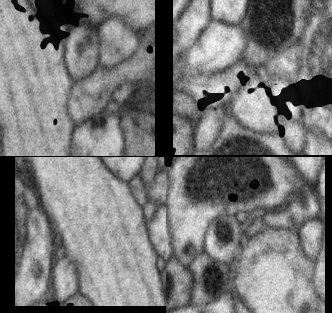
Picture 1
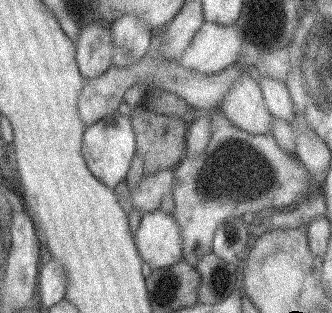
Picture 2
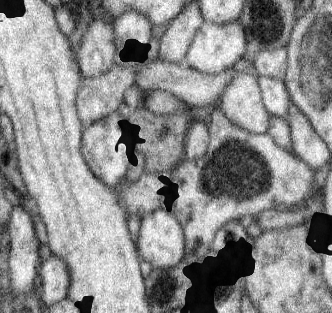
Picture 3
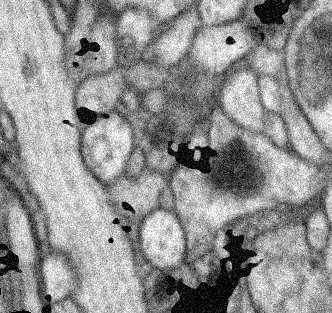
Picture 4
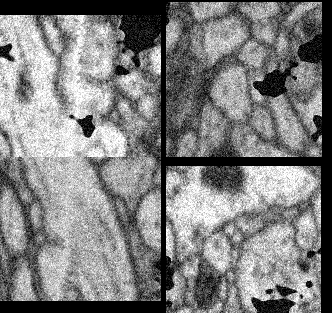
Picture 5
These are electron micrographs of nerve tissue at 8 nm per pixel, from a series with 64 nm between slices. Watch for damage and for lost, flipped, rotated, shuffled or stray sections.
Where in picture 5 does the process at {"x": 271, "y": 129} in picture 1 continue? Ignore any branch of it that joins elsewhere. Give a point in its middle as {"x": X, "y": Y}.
{"x": 228, "y": 87}

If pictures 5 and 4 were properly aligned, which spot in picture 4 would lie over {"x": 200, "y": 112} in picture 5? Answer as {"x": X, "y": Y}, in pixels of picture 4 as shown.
{"x": 210, "y": 117}

